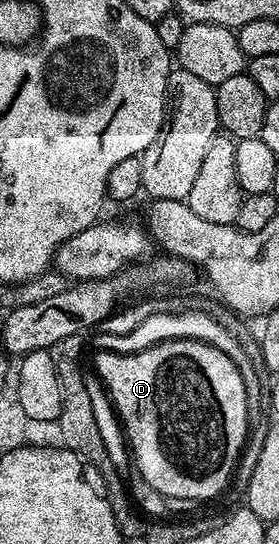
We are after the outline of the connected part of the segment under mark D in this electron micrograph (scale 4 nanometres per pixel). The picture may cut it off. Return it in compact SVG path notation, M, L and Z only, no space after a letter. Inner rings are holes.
M183 338L181 340L165 340L163 344L153 344L151 348L146 348L142 352L103 352L97 353L94 364L98 367L98 376L106 383L106 388L110 391L110 396L114 399L114 408L118 411L118 416L122 419L122 424L126 427L126 436L130 439L130 448L134 451L134 460L138 463L137 475L140 475L152 486L154 490L160 490L167 500L177 502L177 500L210 500L213 496L218 496L226 488L226 483L230 480L230 471L234 468L234 463L238 460L238 451L242 448L242 443L246 440L246 384L242 381L242 372L234 365L234 360L230 357L229 351L216 348L213 344L205 344L202 340L193 338Z

